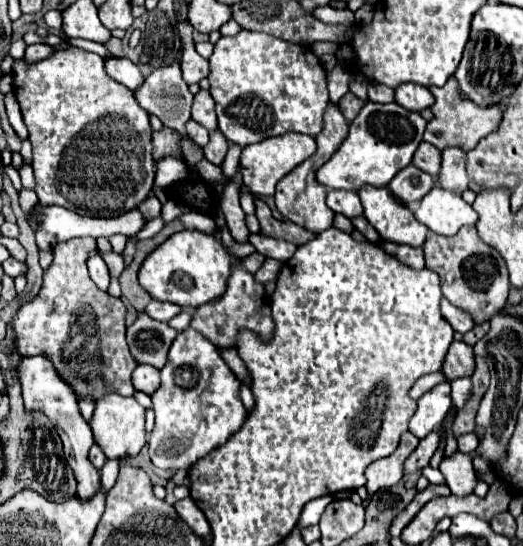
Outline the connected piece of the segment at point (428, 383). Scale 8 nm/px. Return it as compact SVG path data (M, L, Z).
M429 373L429 375L423 375L415 385L413 385L413 391L409 391L409 395L413 395L413 399L419 399L423 393L431 391L435 385L439 383L445 383L447 377L443 373Z

